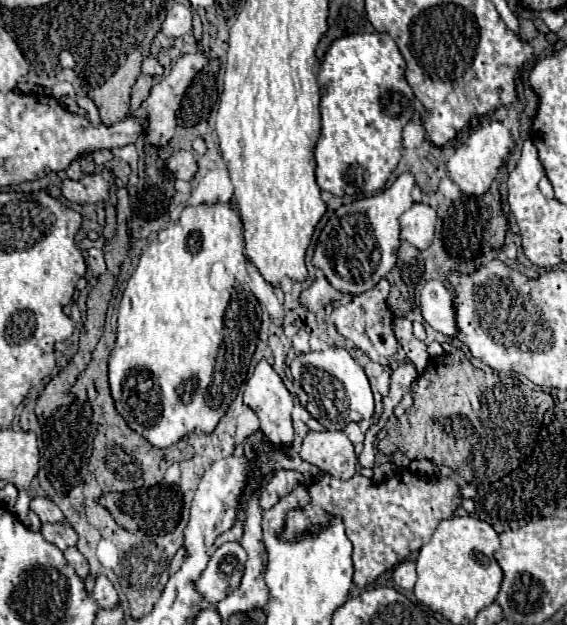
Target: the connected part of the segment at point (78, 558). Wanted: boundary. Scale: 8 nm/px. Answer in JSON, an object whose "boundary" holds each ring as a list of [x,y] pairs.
{"boundary":[[[72,546],[72,548],[66,548],[64,556],[66,556],[68,564],[70,564],[70,566],[76,570],[76,574],[78,574],[80,578],[84,578],[84,576],[88,574],[88,562],[86,562],[84,554],[82,554],[82,552],[80,552],[76,546]]]}

